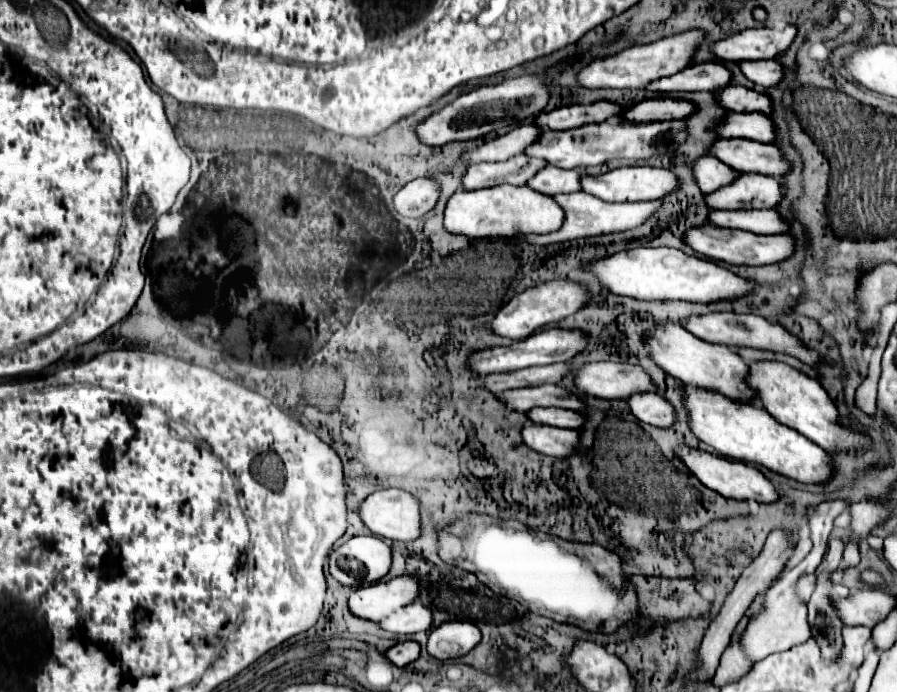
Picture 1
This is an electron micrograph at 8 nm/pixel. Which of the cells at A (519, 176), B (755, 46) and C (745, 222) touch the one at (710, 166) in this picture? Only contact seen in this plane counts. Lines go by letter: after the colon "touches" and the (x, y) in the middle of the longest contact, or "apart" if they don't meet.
A: apart
B: apart
C: apart

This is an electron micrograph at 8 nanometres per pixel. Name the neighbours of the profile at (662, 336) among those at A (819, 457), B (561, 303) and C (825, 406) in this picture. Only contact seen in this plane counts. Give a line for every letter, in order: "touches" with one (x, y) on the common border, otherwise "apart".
A: touches (717, 391)
B: apart
C: touches (745, 386)

